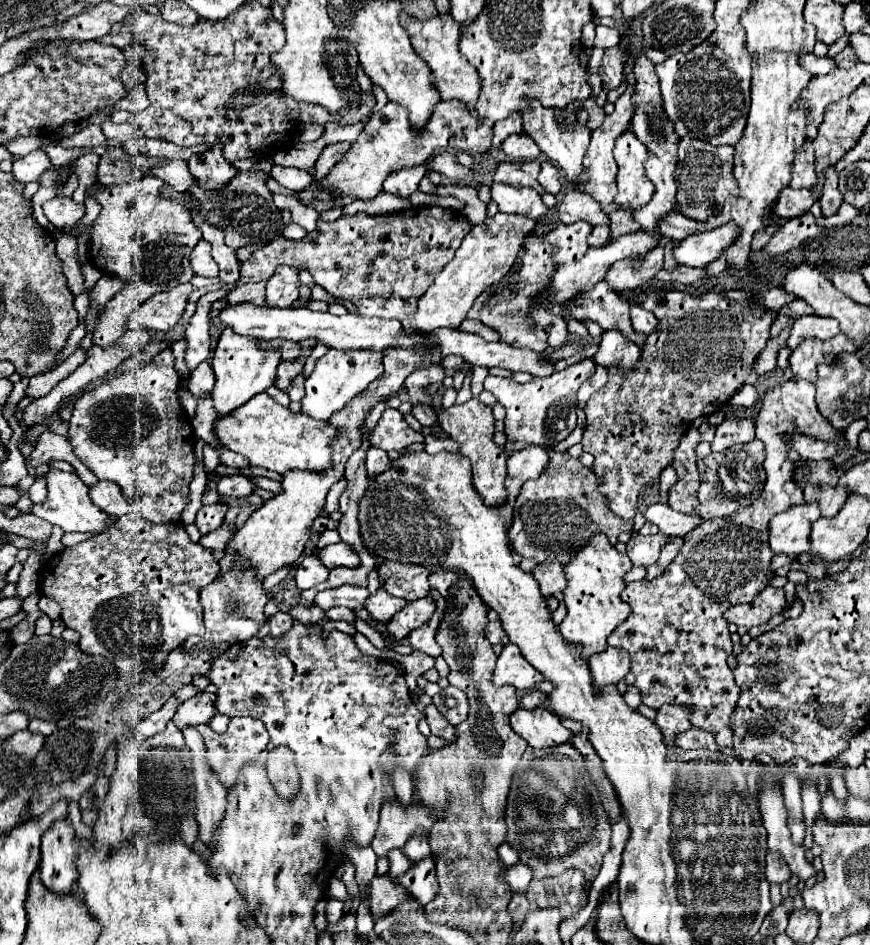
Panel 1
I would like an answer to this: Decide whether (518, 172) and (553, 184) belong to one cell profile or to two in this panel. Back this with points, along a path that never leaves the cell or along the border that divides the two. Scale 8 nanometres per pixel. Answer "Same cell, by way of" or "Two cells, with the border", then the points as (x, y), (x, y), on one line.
Two cells, with the border (541, 164), (541, 171), (538, 175), (538, 183), (542, 185), (545, 192)

